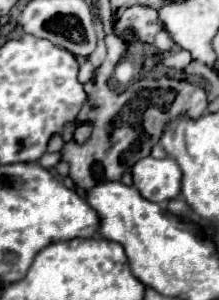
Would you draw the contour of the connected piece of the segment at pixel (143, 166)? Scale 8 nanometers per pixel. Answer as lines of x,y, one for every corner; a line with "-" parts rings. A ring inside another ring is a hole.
147,156
133,166
133,184
143,198
151,202
167,202
181,194
179,164
169,156
157,160

